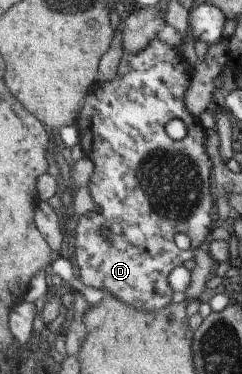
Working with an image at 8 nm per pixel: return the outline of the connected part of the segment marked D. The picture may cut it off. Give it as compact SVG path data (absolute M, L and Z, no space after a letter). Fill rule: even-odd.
M155 38L145 49L134 54L124 51L117 75L108 82L99 83L97 81L96 85L93 85L92 89L88 91L82 103L82 108L78 115L78 123L75 127L78 138L78 153L88 156L94 164L93 174L88 187L92 201L95 203L95 207L97 207L97 211L87 212L79 217L75 237L70 239L71 248L69 251L76 257L79 268L77 275L85 285L107 291L107 294L112 299L121 298L129 305L145 308L146 310L164 308L171 303L174 291L168 280L169 272L173 271L175 267L187 263L189 259L194 259L196 251L199 249L198 247L205 243L205 239L211 235L214 229L214 199L213 195L211 195L211 169L214 168L214 161L211 161L211 157L207 155L207 149L205 149L205 141L207 141L206 128L199 121L199 117L186 104L186 93L192 84L192 75L188 67L191 68L192 66L181 55L181 52L177 51L175 46L168 45L165 41L161 41L161 39ZM173 119L180 119L186 126L187 134L182 140L171 139L167 135L167 131L165 131L167 123L173 121ZM179 233L185 233L190 238L188 250L179 249L177 243L173 240Z

